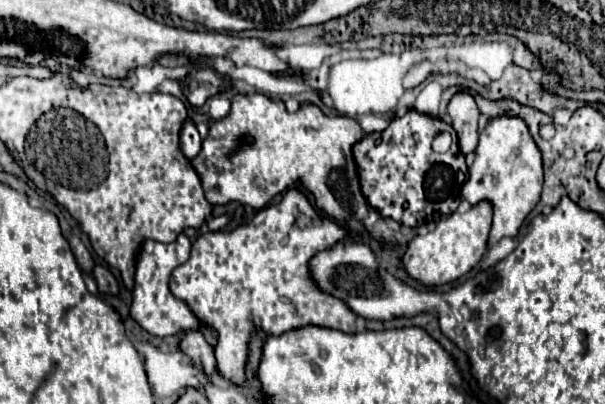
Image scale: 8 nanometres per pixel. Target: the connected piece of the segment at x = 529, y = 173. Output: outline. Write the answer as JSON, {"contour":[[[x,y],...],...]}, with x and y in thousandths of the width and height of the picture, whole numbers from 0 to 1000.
{"contour":[[[820,292],[810,297],[803,322],[793,327],[793,356],[783,376],[783,401],[774,421],[774,446],[764,460],[764,490],[780,510],[797,495],[817,515],[817,550],[807,589],[807,614],[830,589],[856,579],[866,540],[893,495],[896,470],[896,391],[886,351],[879,347],[873,312],[860,292]]]}

